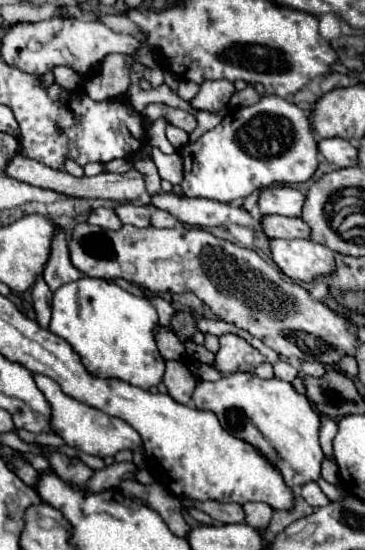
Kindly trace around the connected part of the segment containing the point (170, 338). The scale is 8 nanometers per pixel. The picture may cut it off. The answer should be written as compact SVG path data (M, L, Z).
M161 326L155 330L155 340L157 340L159 352L161 352L161 356L163 356L165 360L181 360L181 358L187 356L183 342L181 342L175 334L167 332L167 330L161 328Z

